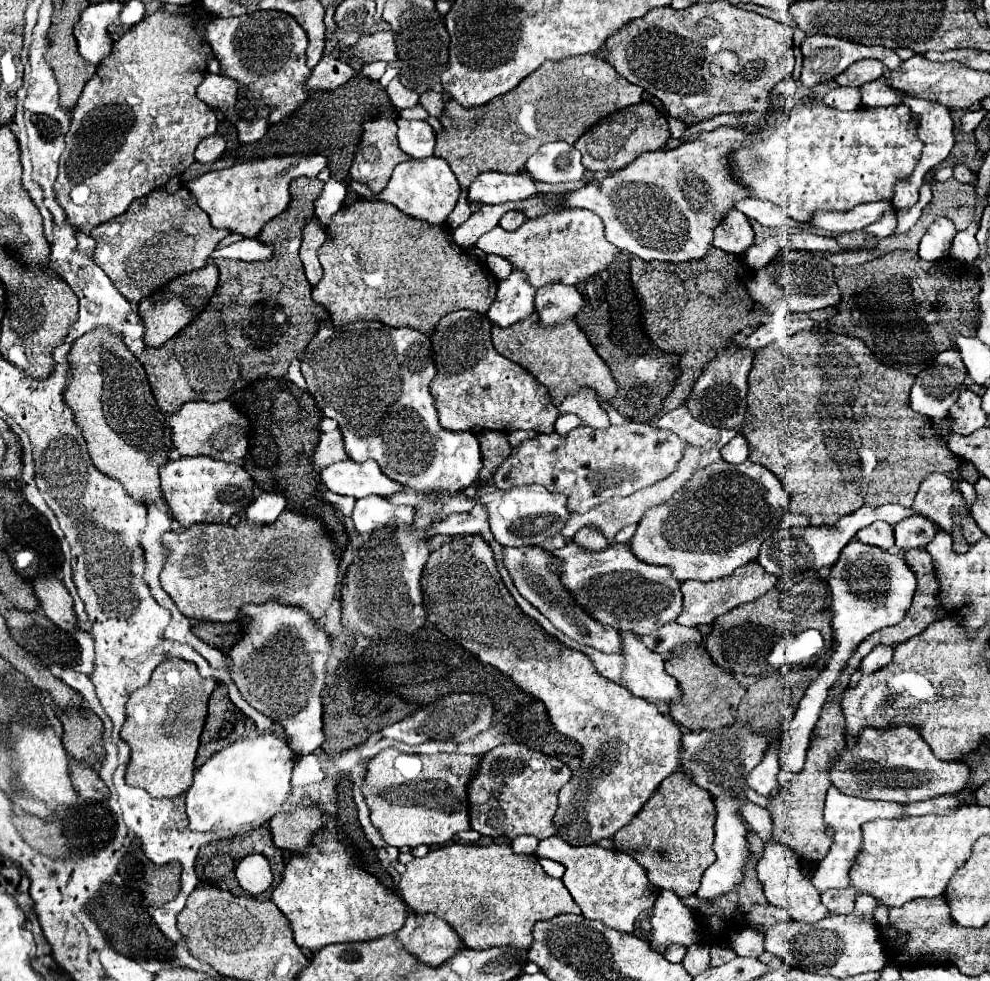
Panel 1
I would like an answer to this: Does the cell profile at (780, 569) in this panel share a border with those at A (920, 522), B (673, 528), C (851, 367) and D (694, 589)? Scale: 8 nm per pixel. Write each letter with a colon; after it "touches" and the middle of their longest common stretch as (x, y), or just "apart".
A: touches (904, 518)
B: touches (765, 540)
C: touches (847, 513)
D: touches (765, 570)

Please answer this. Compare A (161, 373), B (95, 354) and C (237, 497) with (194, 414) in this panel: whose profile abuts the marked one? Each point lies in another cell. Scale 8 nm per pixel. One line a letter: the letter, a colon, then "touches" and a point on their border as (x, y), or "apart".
A: touches (180, 407)
B: touches (171, 434)
C: touches (212, 458)

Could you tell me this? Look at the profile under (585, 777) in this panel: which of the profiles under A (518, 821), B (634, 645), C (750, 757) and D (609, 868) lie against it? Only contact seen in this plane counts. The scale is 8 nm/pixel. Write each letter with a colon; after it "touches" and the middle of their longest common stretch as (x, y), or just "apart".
A: touches (557, 803)
B: touches (637, 695)
C: touches (680, 751)
D: touches (573, 844)

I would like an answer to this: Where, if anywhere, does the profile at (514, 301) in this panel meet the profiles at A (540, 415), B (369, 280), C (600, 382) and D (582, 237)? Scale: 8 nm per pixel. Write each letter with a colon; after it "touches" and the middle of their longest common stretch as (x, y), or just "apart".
A: touches (487, 320)
B: touches (494, 297)
C: touches (512, 324)
D: touches (526, 279)

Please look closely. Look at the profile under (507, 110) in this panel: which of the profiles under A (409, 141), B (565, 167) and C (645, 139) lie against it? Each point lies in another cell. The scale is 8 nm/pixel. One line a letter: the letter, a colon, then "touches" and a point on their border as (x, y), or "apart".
A: touches (434, 144)
B: touches (543, 144)
C: touches (604, 118)

